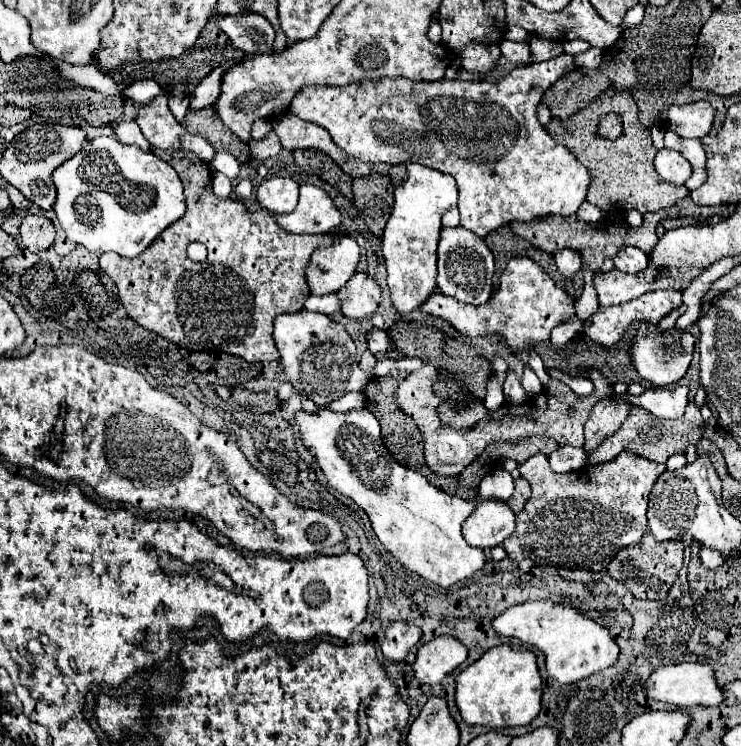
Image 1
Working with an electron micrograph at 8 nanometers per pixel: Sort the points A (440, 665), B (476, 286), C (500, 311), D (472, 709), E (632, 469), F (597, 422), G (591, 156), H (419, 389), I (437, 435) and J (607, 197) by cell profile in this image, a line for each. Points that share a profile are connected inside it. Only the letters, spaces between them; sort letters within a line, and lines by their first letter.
A
B
C
D
E
F
G J
H I

